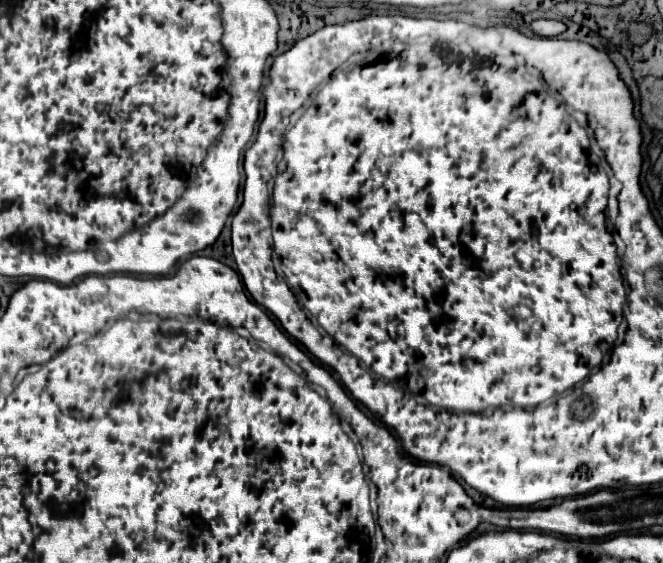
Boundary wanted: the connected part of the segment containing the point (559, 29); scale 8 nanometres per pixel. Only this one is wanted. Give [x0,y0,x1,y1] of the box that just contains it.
[532,20,566,38]

